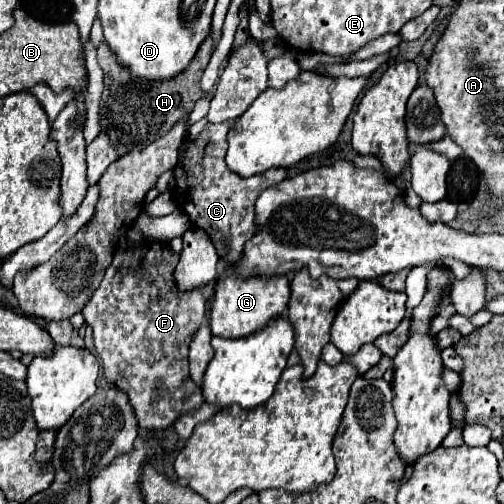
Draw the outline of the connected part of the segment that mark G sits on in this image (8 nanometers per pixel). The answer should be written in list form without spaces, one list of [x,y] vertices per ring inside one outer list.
[[[236,273],[228,277],[218,277],[214,297],[210,303],[210,331],[212,335],[226,339],[238,339],[256,333],[268,319],[282,315],[286,311],[288,299],[290,299],[290,283],[286,277],[254,275],[242,279]]]

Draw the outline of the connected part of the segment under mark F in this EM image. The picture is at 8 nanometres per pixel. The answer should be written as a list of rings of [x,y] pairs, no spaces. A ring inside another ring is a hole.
[[[144,241],[132,249],[116,249],[114,261],[106,269],[100,287],[92,301],[88,301],[88,307],[82,309],[86,325],[94,329],[94,345],[104,367],[104,377],[128,393],[140,427],[148,431],[164,431],[172,427],[180,415],[204,403],[202,391],[188,375],[188,345],[206,319],[206,299],[200,287],[190,291],[180,291],[176,287],[174,269],[178,261],[180,253],[172,251],[168,243]]]

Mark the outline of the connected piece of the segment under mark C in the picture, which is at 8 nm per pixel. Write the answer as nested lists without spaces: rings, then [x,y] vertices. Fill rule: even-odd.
[[[224,121],[224,123],[208,123],[202,133],[188,143],[186,153],[174,167],[174,197],[180,205],[180,209],[190,217],[194,227],[200,227],[208,233],[212,243],[216,245],[216,251],[222,261],[228,265],[236,265],[240,261],[240,255],[244,251],[244,245],[252,235],[256,235],[256,209],[254,203],[258,195],[272,187],[278,185],[280,181],[286,179],[288,171],[284,167],[274,167],[268,169],[260,175],[252,177],[240,177],[238,173],[232,173],[226,167],[226,135],[234,127],[236,121]]]

